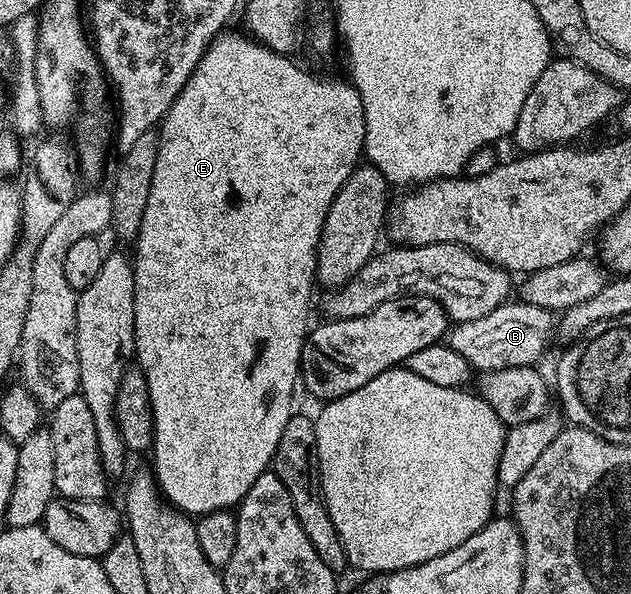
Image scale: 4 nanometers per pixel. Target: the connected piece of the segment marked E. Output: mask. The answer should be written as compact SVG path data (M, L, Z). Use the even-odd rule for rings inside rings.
M222 31L214 37L201 55L191 78L187 78L179 98L175 98L159 125L159 154L155 158L155 174L151 177L151 194L147 198L147 210L143 210L143 226L139 226L135 241L137 256L132 257L135 274L133 351L139 354L135 364L147 378L153 406L151 471L162 497L178 512L184 512L190 518L236 509L247 490L255 486L255 478L270 471L283 426L287 426L295 414L293 391L299 388L301 351L310 327L309 299L315 289L317 247L321 241L323 222L337 191L359 166L365 146L365 115L361 93L348 79L320 80L297 68L296 62L289 60L293 58L288 55L271 50L248 34L229 31Z

